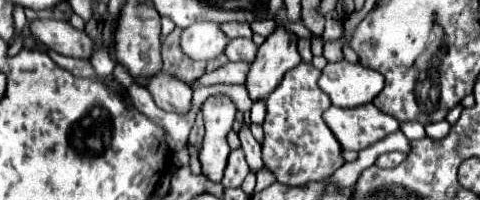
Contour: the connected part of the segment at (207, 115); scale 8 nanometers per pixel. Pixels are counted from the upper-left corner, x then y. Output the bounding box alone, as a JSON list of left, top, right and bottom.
[199,93,237,181]

